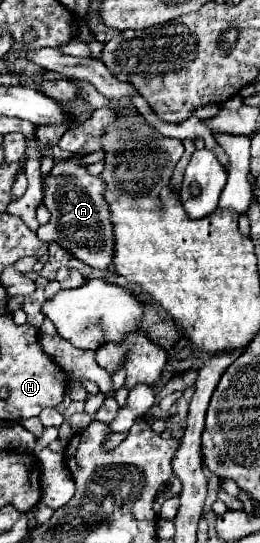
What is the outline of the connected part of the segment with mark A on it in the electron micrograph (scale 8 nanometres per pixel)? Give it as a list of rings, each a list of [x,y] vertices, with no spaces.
[[[75,153],[67,159],[55,161],[49,175],[43,177],[43,205],[49,209],[51,219],[37,229],[37,237],[45,243],[57,243],[67,253],[77,257],[95,269],[113,269],[115,257],[115,233],[111,223],[111,209],[103,197],[105,183],[101,177],[93,177],[81,159],[87,153]]]

